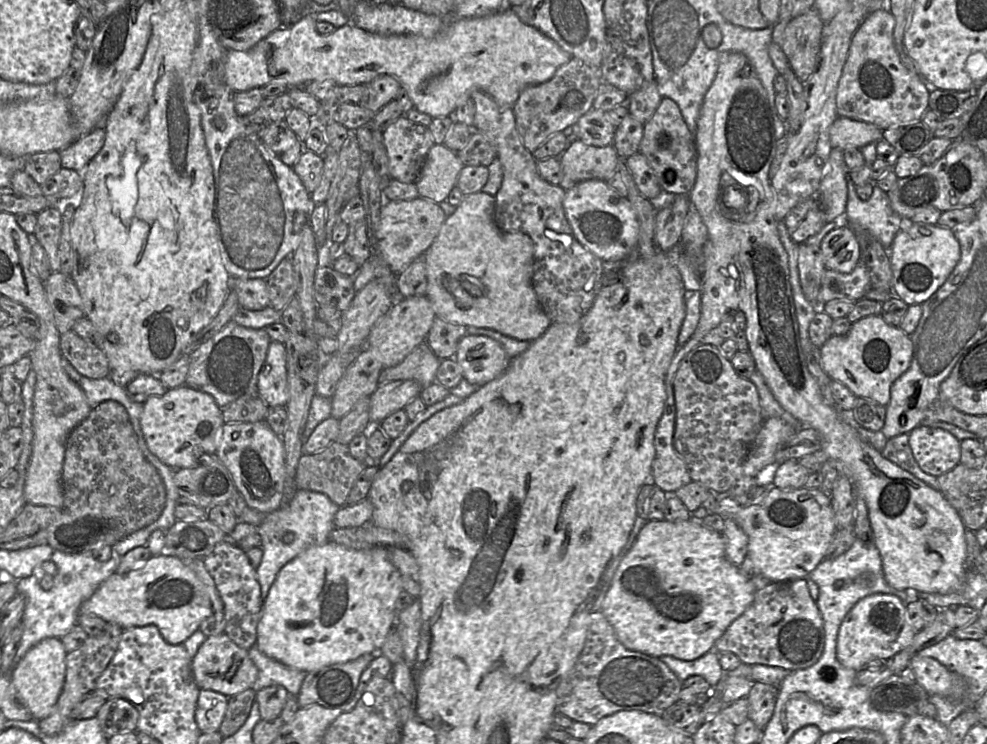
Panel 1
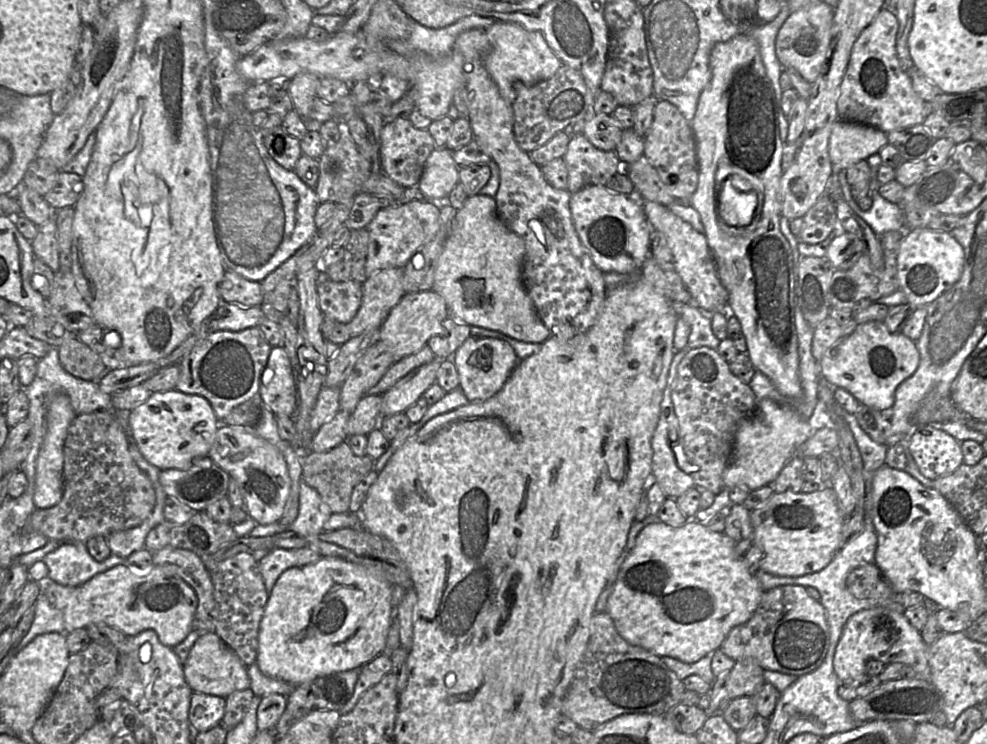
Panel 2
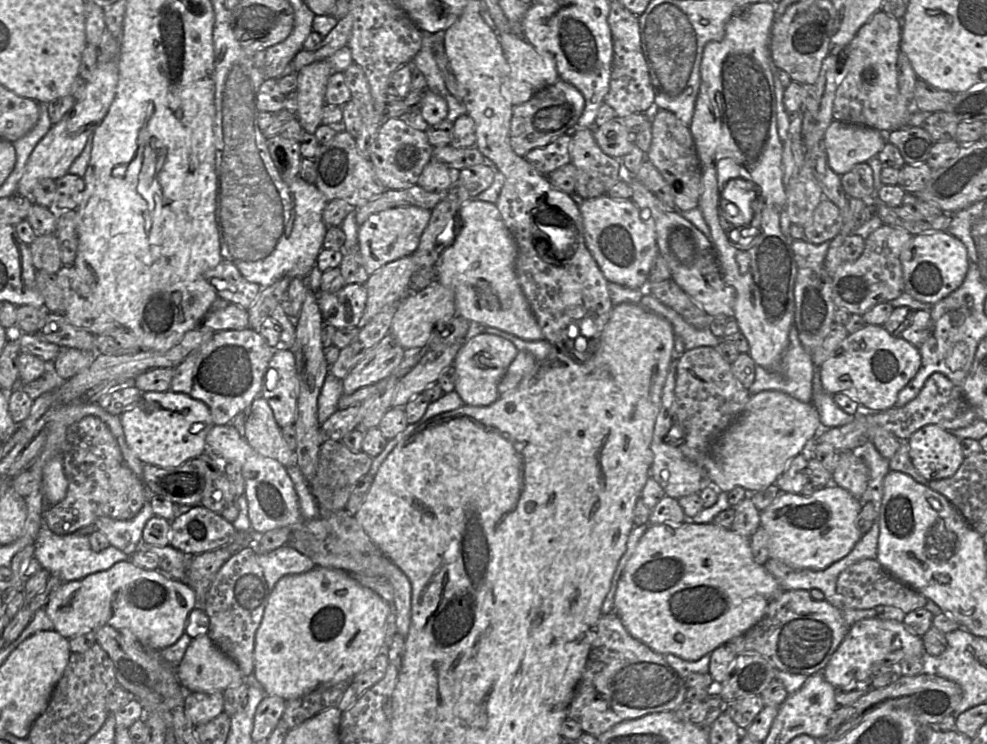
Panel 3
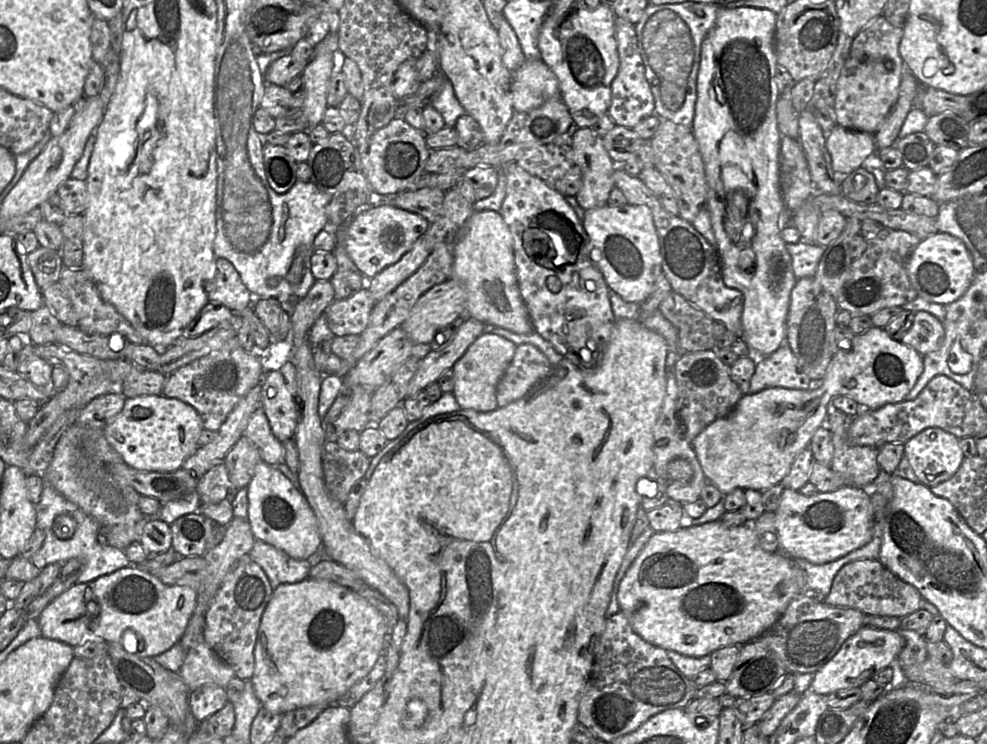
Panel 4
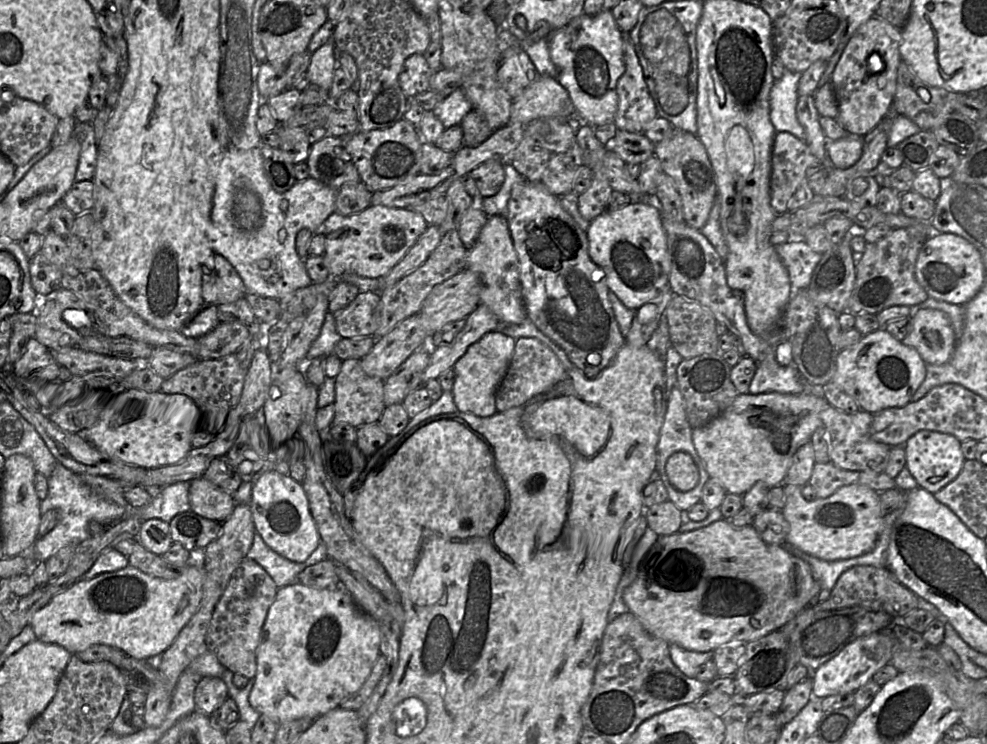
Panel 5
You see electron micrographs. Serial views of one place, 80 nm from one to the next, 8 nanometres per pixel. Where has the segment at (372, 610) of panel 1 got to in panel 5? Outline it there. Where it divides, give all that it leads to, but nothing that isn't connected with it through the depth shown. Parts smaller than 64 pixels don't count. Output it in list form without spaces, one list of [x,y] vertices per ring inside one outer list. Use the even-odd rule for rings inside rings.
[[[300,583],[281,587],[270,606],[256,652],[257,670],[250,705],[278,725],[300,718],[315,720],[356,693],[380,655],[380,623],[363,612],[342,587],[317,589]]]

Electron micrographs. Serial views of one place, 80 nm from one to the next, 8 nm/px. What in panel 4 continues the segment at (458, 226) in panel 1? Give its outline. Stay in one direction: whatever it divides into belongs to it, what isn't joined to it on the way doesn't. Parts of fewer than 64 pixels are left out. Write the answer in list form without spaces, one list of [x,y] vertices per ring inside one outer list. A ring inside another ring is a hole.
[[[484,210],[471,214],[464,235],[454,245],[452,277],[465,286],[466,317],[518,334],[527,334],[534,330],[518,287],[513,238],[499,212]]]

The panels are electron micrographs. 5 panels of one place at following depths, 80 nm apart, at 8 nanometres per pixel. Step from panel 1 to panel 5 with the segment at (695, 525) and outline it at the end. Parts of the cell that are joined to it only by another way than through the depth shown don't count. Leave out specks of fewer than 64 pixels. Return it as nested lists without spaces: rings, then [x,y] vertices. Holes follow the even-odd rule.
[[[721,519],[706,527],[670,536],[660,536],[658,543],[644,559],[633,580],[623,592],[623,600],[629,611],[632,612],[651,635],[665,640],[668,644],[676,644],[684,649],[696,652],[714,651],[721,646],[746,645],[780,629],[783,625],[794,619],[804,608],[820,593],[821,587],[814,579],[810,565],[804,560],[788,553],[782,546],[768,545],[758,535],[753,527],[735,527],[727,519]]]

